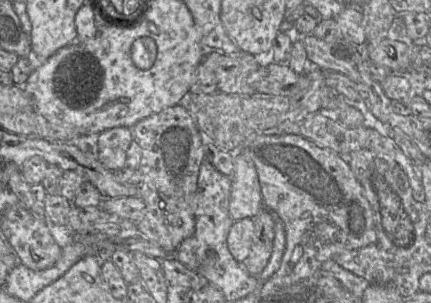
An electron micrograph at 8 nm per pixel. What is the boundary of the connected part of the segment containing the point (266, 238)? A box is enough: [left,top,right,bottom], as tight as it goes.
[227,208,274,283]

